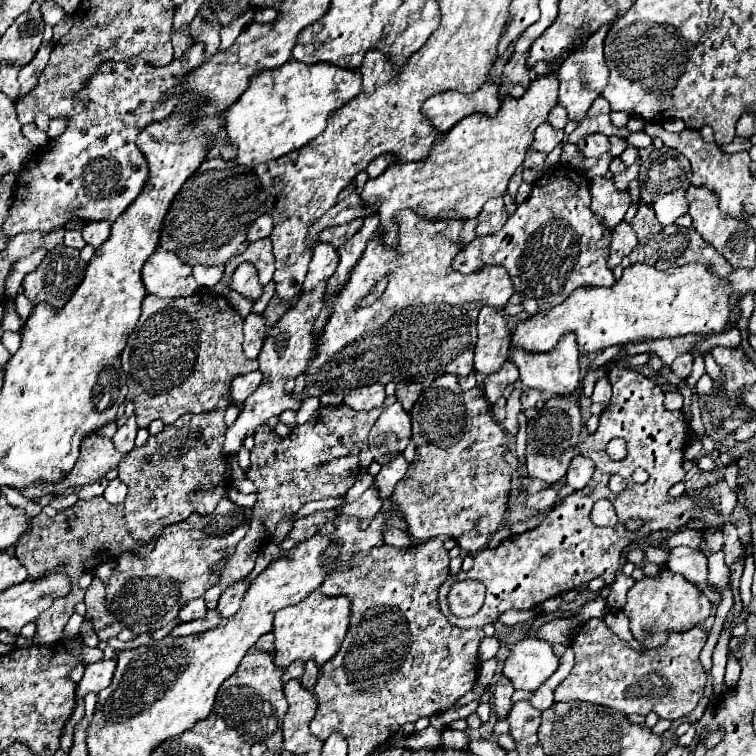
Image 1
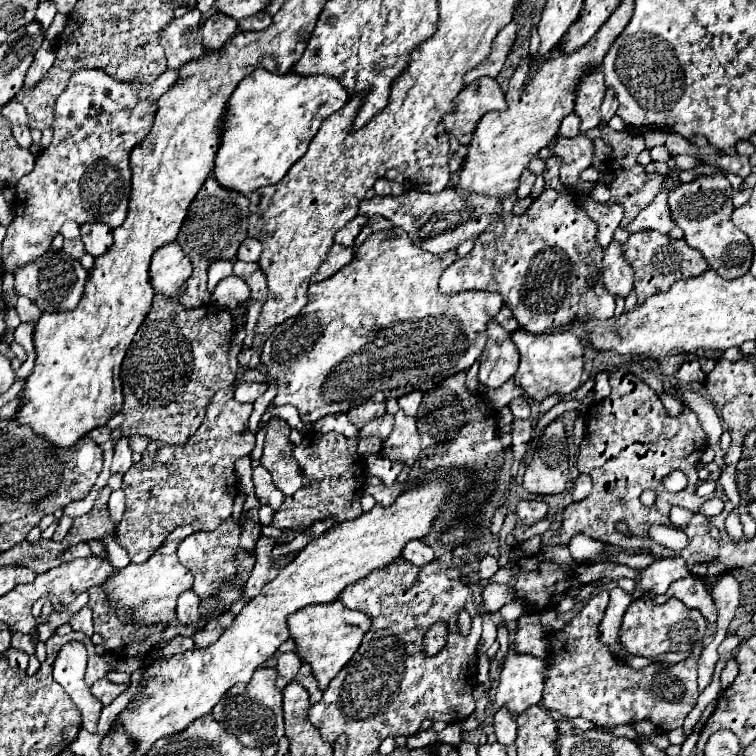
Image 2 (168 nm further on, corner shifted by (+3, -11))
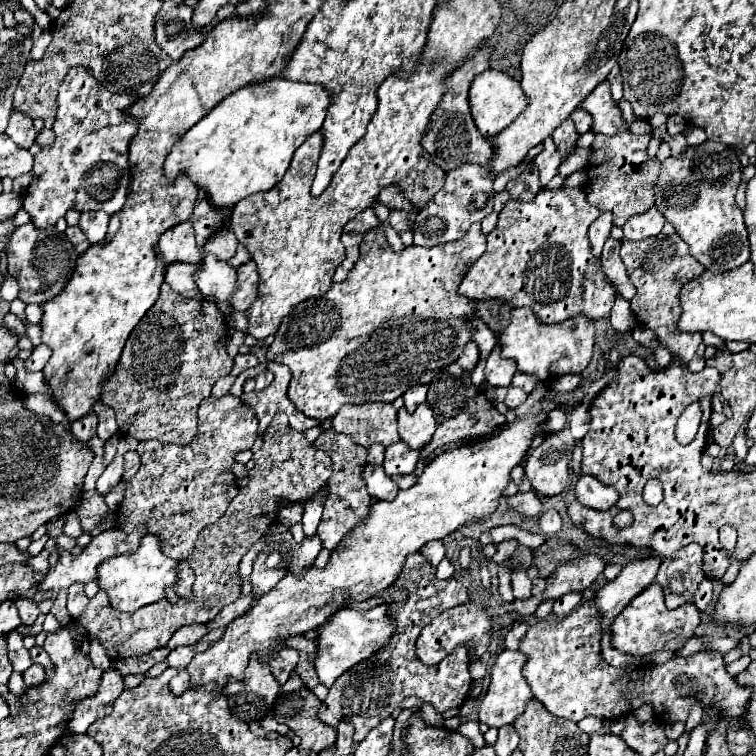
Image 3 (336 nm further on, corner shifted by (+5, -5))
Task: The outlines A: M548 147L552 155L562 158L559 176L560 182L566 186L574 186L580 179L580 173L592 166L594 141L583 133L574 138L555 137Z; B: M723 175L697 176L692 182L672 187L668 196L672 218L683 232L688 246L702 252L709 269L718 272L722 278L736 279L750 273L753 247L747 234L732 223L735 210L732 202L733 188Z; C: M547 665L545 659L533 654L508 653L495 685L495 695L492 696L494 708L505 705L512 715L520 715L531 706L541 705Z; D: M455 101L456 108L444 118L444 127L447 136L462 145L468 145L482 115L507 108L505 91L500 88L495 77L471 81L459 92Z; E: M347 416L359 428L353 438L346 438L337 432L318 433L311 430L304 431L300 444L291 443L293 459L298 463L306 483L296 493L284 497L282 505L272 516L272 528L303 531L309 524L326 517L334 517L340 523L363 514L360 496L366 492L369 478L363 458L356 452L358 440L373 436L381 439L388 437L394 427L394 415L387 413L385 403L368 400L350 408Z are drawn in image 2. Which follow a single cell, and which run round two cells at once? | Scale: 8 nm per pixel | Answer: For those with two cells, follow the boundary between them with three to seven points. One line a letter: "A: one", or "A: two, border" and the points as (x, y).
A: one
B: one
C: one
D: one
E: two, border (387, 413), (373, 417), (359, 429)

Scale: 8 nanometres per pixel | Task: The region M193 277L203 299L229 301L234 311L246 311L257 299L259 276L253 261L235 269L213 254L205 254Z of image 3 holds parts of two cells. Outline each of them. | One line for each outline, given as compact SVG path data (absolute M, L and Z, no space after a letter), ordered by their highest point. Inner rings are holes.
M205 254L193 277L203 299L214 303L229 301L230 295L234 294L237 269L217 260L213 254Z
M249 261L237 268L234 294L230 295L229 303L234 311L246 311L251 302L257 299L259 276L255 262Z

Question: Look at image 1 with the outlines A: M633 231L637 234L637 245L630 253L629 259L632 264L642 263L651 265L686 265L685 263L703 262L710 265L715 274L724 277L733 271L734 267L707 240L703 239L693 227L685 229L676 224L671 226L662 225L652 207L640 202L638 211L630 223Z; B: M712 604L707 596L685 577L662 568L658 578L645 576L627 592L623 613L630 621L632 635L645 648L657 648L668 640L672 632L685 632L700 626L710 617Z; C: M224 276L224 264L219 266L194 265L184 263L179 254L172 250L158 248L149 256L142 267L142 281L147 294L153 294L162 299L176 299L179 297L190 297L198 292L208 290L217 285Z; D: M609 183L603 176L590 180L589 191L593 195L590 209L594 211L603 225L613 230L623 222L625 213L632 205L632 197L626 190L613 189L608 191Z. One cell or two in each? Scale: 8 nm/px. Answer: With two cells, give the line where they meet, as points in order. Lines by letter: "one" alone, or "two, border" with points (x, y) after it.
A: one
B: one
C: two, border (192, 266), (191, 276), (201, 289)
D: one

